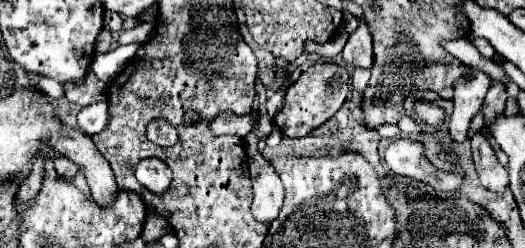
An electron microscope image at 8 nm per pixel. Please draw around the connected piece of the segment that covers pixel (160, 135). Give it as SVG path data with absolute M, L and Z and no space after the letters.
M153 119L147 125L147 139L161 147L171 147L177 143L177 131L165 119Z

